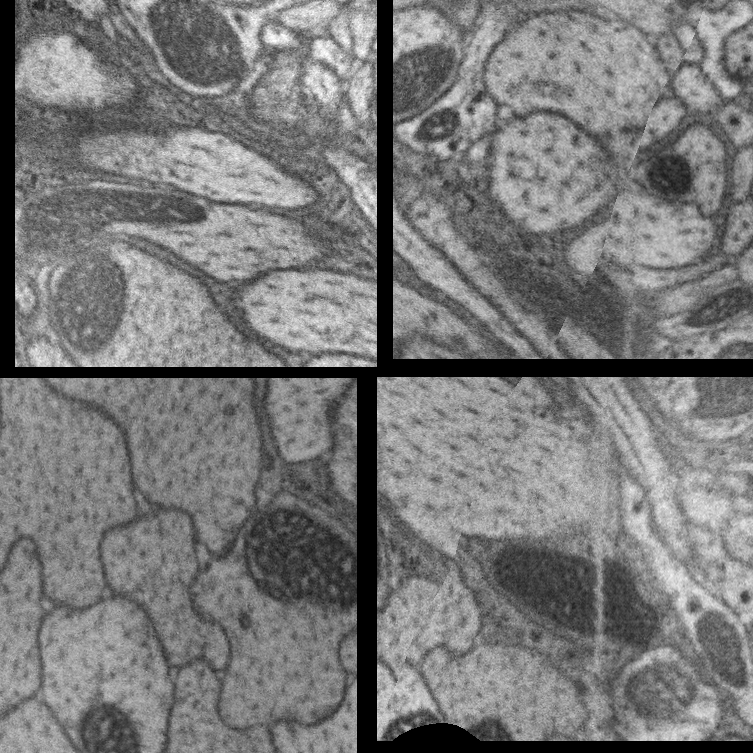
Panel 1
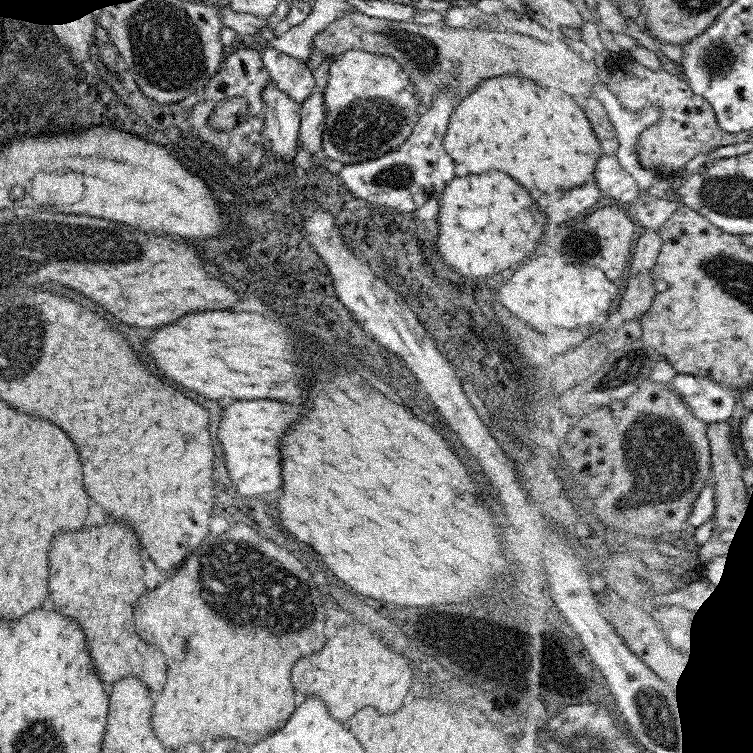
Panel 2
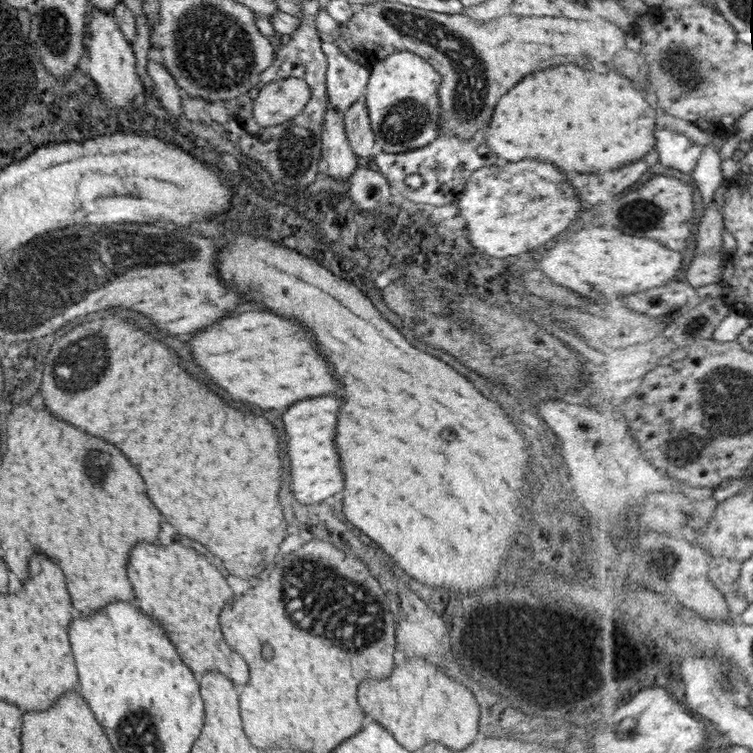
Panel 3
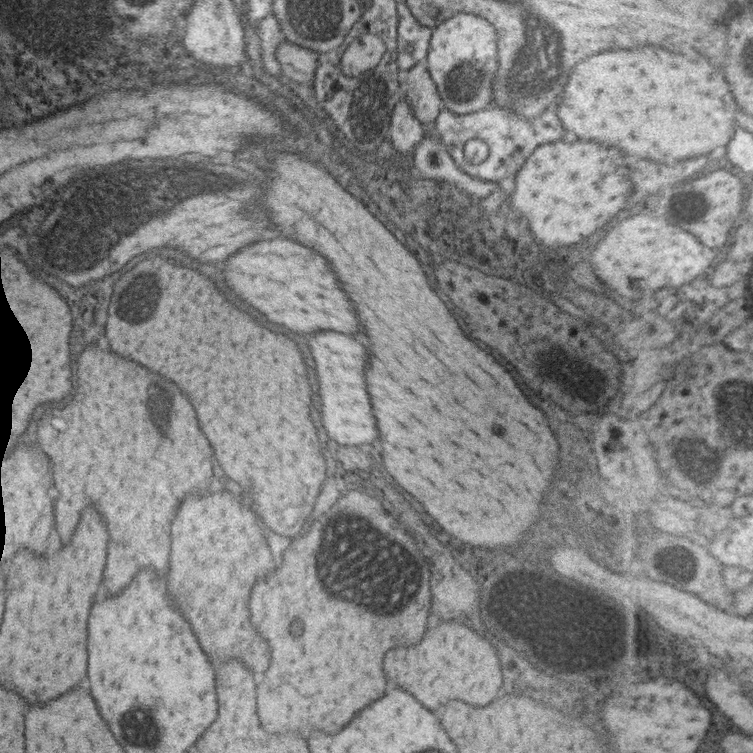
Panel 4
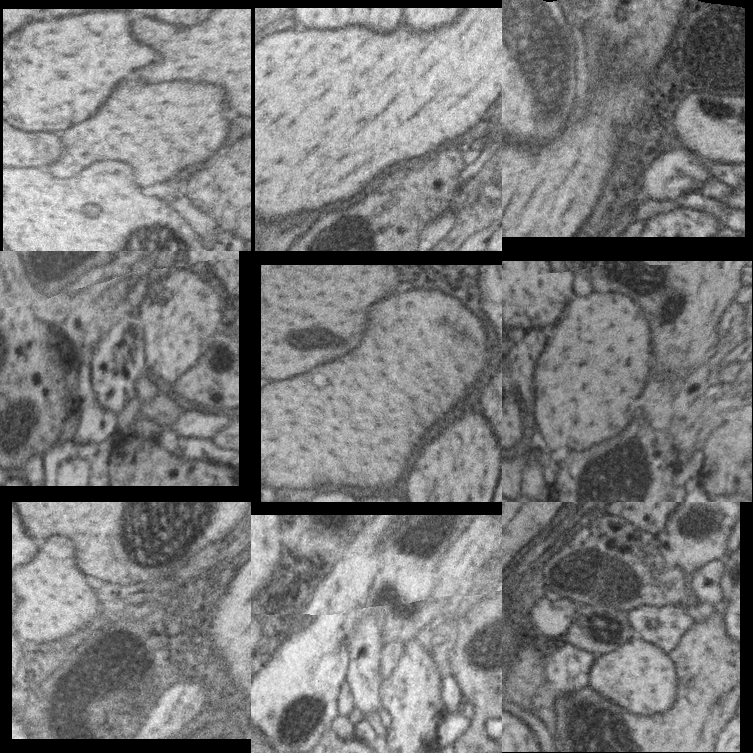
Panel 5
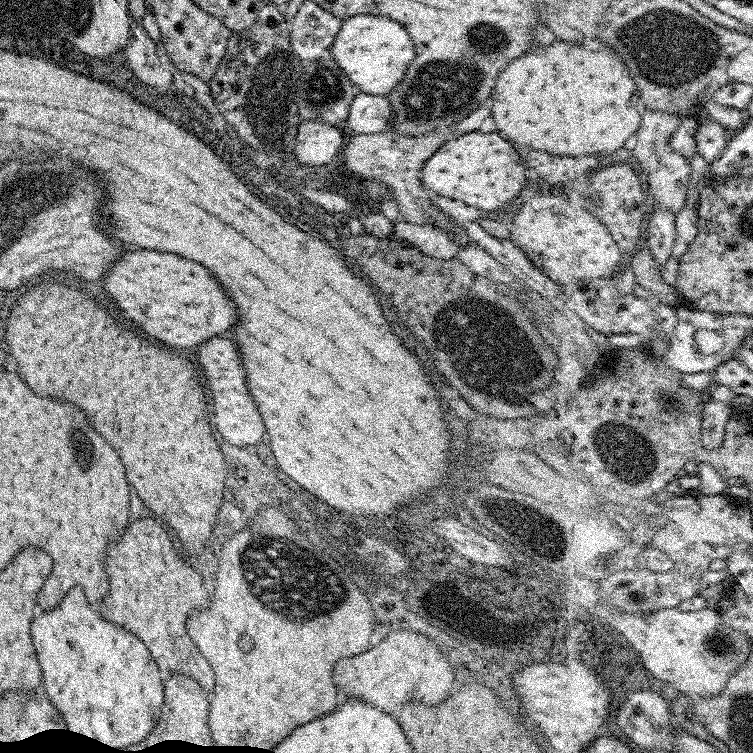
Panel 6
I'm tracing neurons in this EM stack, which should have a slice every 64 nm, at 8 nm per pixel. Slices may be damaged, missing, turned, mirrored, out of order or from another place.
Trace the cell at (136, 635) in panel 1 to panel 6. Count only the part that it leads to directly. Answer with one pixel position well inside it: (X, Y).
(102, 677)

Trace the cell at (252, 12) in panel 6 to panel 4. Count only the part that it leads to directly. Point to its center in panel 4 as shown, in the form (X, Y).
(314, 6)

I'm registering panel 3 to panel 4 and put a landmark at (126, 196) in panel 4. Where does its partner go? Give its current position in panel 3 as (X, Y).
(71, 262)

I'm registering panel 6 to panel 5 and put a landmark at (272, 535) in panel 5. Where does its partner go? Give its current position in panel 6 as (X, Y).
(570, 668)

